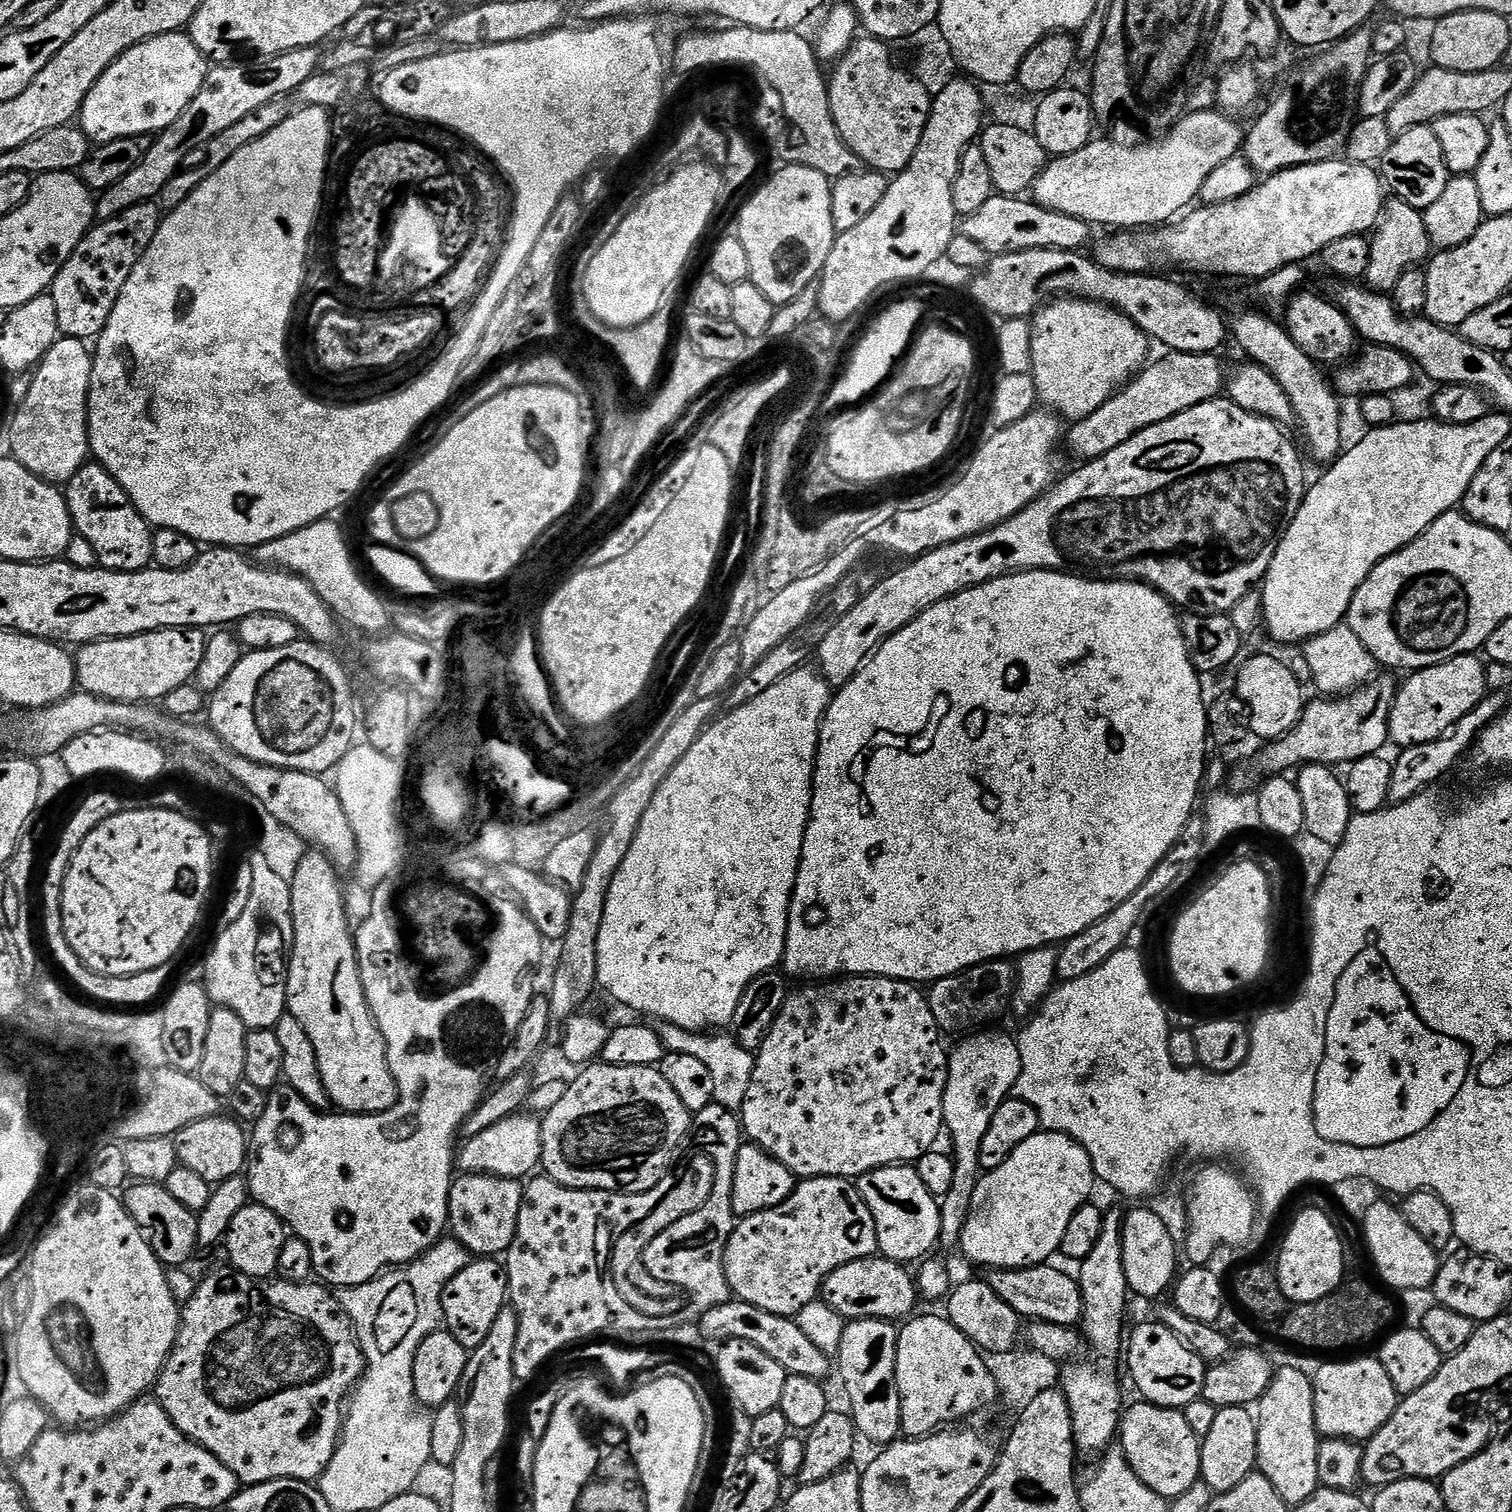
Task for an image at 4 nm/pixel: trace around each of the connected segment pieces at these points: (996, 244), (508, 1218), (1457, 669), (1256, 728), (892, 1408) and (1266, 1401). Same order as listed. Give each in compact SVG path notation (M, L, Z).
M994 194L975 214L965 216L962 220L962 234L973 242L978 242L978 246L982 246L982 250L986 250L989 257L1035 248L1074 252L1083 249L1082 246L1088 239L1093 239L1092 232L1093 225L1087 224L1082 218L1058 214L1058 210L1043 208L1031 198L999 194Z
M457 1175L448 1195L448 1228L451 1235L473 1257L503 1257L514 1242L523 1197L524 1184L520 1180L501 1176Z
M1479 655L1455 656L1441 664L1413 671L1408 681L1399 685L1388 719L1390 740L1401 748L1422 742L1434 742L1462 714L1470 714L1486 695L1485 661Z
M1249 655L1244 660L1245 664L1241 663L1235 669L1237 672L1234 692L1248 708L1246 724L1251 735L1253 732L1254 735L1261 736L1261 741L1271 742L1279 736L1285 736L1299 722L1306 707L1306 688L1298 682L1298 678L1294 678L1294 674L1290 674L1283 659L1275 660L1274 657L1266 655Z
M872 1317L847 1321L842 1346L834 1357L838 1373L846 1380L850 1393L851 1417L856 1431L872 1439L877 1446L892 1443L902 1432L902 1406L896 1385L897 1335L897 1325L890 1320L875 1320Z
M1277 1367L1268 1389L1258 1401L1256 1468L1289 1506L1306 1503L1321 1487L1318 1446L1322 1437L1316 1430L1312 1382L1313 1377L1309 1373L1307 1376L1300 1368Z

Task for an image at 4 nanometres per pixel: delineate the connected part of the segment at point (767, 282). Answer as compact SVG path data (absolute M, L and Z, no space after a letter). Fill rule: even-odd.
M800 164L781 169L745 202L735 228L750 261L748 280L775 306L790 302L818 279L838 235L830 214L829 177Z

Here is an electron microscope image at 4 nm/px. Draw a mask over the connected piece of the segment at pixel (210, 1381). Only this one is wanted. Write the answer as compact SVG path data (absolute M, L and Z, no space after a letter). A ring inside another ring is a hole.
M231 1266L223 1267L210 1273L205 1280L201 1279L196 1285L196 1293L183 1305L180 1313L180 1333L168 1361L156 1379L155 1399L159 1400L174 1426L178 1426L178 1430L182 1430L182 1434L210 1450L210 1454L214 1454L214 1458L218 1458L222 1466L234 1470L241 1485L251 1486L271 1480L319 1481L326 1466L330 1466L330 1458L334 1458L336 1445L340 1443L346 1401L364 1374L364 1351L360 1349L360 1341L356 1339L352 1320L340 1305L340 1301L323 1283L297 1282L283 1278L259 1280L242 1274Z

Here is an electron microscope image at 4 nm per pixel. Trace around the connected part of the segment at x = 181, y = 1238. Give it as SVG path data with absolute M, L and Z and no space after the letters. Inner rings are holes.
M136 1182L123 1193L124 1209L134 1218L134 1222L142 1230L146 1242L154 1250L154 1254L165 1266L184 1266L188 1259L198 1252L198 1220L197 1213L191 1212L182 1202L170 1195L164 1184L145 1184Z

